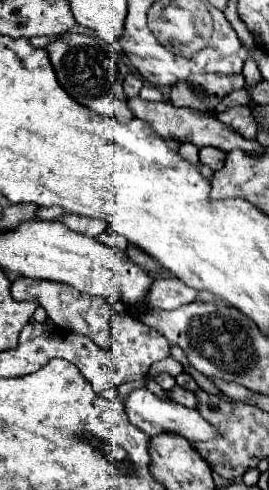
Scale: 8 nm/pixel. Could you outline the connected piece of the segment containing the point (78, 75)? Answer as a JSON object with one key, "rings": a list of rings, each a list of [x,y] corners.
{"rings":[[[65,33],[63,39],[57,39],[47,47],[47,53],[51,57],[53,69],[57,73],[57,79],[61,87],[81,105],[89,107],[91,111],[99,115],[113,117],[117,121],[131,121],[135,115],[131,113],[127,105],[127,95],[123,91],[123,79],[131,73],[131,69],[123,63],[119,53],[107,51],[103,45],[97,43],[95,53],[95,39],[87,35],[71,35]]]}

